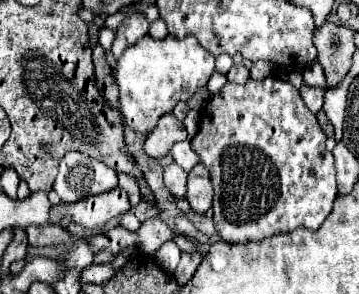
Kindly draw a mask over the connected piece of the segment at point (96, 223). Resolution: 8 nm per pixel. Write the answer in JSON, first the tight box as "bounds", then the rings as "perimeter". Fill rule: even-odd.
{"bounds":[51,186,131,228],"perimeter":[[[119,186],[97,196],[89,196],[85,200],[73,202],[73,204],[59,204],[51,208],[51,222],[59,222],[63,218],[71,218],[75,224],[81,224],[85,228],[101,228],[109,220],[129,212],[131,204]]]}

